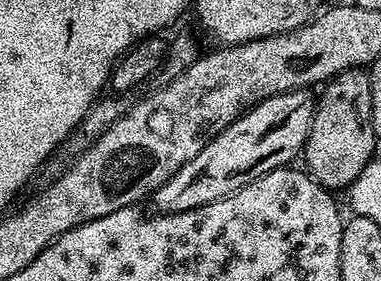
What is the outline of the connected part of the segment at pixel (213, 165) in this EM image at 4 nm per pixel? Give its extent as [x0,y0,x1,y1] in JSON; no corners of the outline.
[151,89,315,213]

